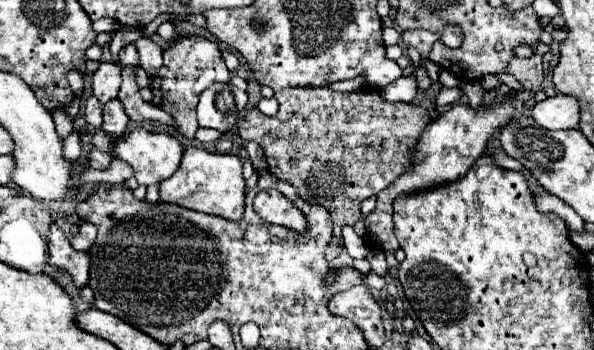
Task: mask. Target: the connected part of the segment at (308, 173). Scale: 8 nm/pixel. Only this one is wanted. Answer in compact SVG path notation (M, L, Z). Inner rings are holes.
M286 88L278 90L274 98L280 104L278 114L264 116L260 110L248 110L242 124L238 124L238 134L242 140L262 144L274 176L296 186L306 202L322 204L332 214L334 238L326 250L326 258L332 260L344 246L340 228L360 220L362 200L412 170L418 138L432 118L420 104L384 102L376 90L350 92L344 98L342 92L328 88Z

